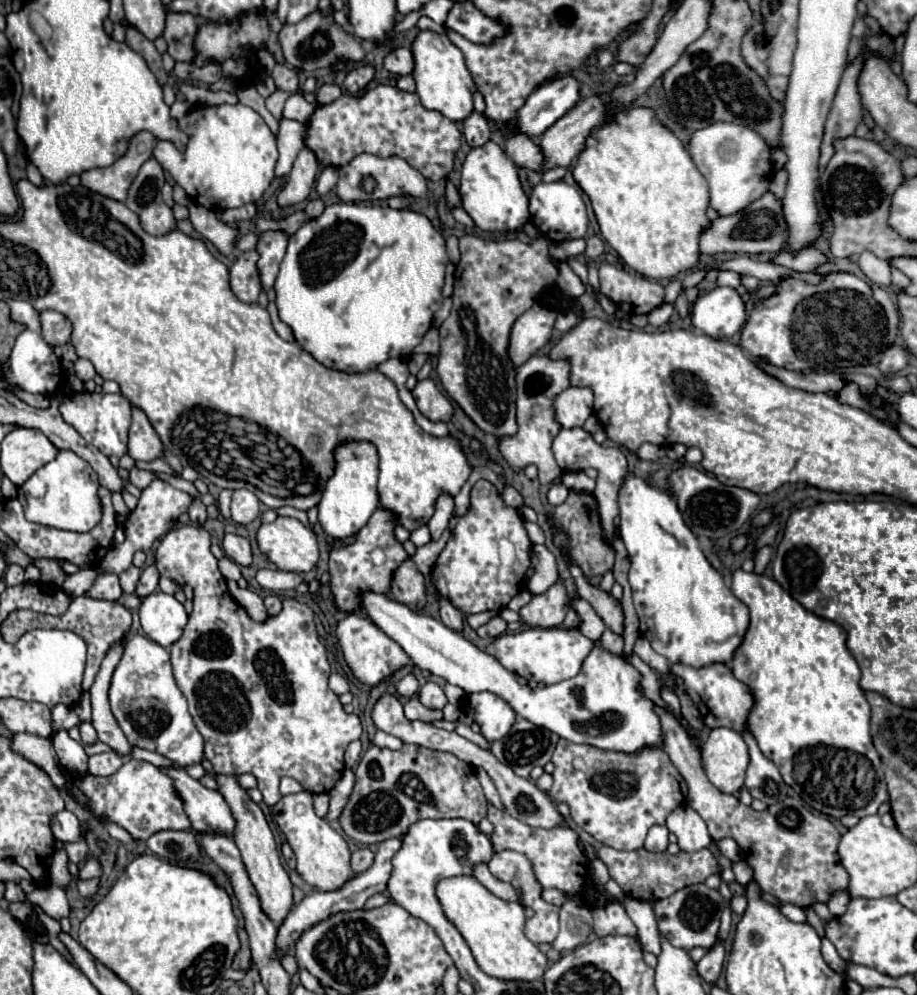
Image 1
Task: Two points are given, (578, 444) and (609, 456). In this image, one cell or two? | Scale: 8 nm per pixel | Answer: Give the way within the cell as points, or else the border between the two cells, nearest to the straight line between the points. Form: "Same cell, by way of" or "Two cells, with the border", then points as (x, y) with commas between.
Same cell, by way of (586, 446)

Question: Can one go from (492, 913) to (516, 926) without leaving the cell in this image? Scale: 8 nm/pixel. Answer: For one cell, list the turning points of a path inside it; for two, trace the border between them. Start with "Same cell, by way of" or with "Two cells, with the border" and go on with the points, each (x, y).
Same cell, by way of (496, 914)

